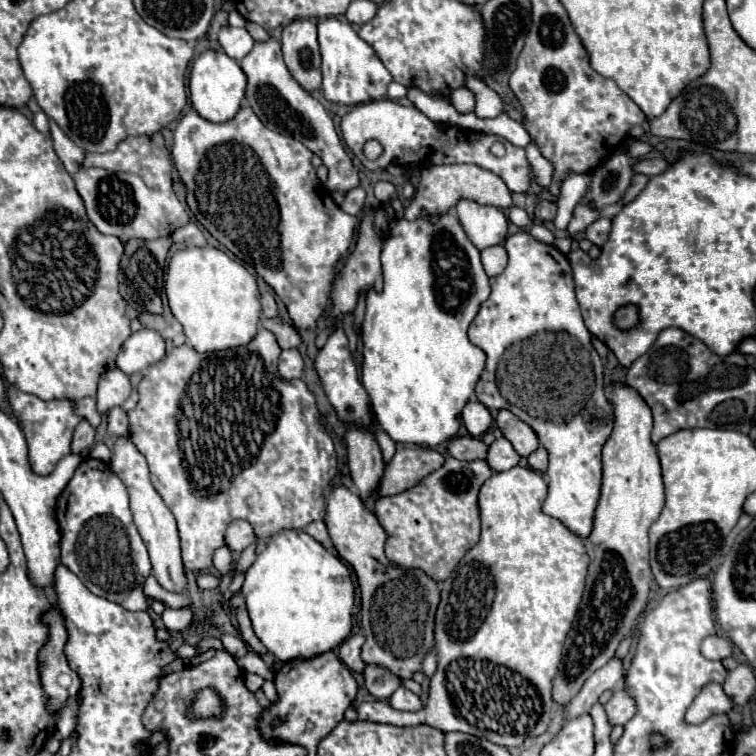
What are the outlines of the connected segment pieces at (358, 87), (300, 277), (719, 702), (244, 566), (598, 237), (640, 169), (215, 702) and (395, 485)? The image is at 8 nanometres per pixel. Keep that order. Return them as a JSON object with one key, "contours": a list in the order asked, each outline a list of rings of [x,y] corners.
{"contours":[[[[327,17],[319,21],[319,45],[323,55],[323,93],[329,101],[341,105],[357,105],[383,99],[387,85],[393,81],[375,51],[355,33],[349,21]]],[[[243,105],[237,115],[225,123],[211,123],[195,109],[187,111],[175,129],[171,153],[179,177],[187,187],[187,205],[197,221],[235,257],[251,261],[255,273],[261,275],[285,303],[297,329],[315,331],[319,317],[331,303],[329,293],[339,277],[335,265],[349,253],[359,219],[341,211],[319,183],[311,165],[313,153],[301,141],[267,129],[249,105]]],[[[707,683],[701,693],[695,697],[695,701],[691,703],[691,707],[687,709],[687,723],[703,723],[705,719],[709,719],[711,715],[719,715],[719,713],[727,713],[733,707],[731,699],[725,695],[723,687],[719,683]]],[[[249,545],[249,547],[239,555],[239,559],[237,559],[237,563],[235,563],[235,575],[247,571],[247,569],[251,567],[253,559],[255,559],[255,545]]],[[[601,217],[601,219],[597,219],[595,223],[591,223],[591,225],[587,227],[585,237],[587,237],[593,245],[601,247],[601,245],[607,241],[609,231],[611,231],[611,221],[609,221],[607,217]]],[[[641,159],[641,161],[633,163],[633,171],[653,177],[653,175],[659,175],[661,171],[665,171],[667,165],[669,163],[665,159]]],[[[201,691],[193,701],[195,717],[217,717],[221,715],[221,699],[217,699],[215,691]]],[[[399,447],[391,463],[385,467],[385,477],[379,487],[379,497],[397,495],[419,481],[429,473],[437,471],[445,463],[445,455],[439,451],[425,451],[425,447]]]]}

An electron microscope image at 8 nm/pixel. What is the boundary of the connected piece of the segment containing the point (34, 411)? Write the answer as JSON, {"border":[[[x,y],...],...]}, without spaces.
{"border":[[[9,385],[7,387],[7,399],[11,405],[11,411],[15,415],[15,419],[19,421],[19,425],[23,427],[27,445],[29,445],[29,465],[31,471],[35,475],[49,475],[55,465],[69,455],[69,445],[71,445],[71,437],[73,437],[73,429],[79,421],[83,421],[83,417],[79,417],[75,413],[75,403],[69,399],[61,399],[61,401],[43,401],[35,395],[23,393],[17,387]]]}

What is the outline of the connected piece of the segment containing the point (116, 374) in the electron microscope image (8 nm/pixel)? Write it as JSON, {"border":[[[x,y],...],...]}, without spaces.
{"border":[[[109,369],[101,377],[101,381],[99,381],[99,389],[97,389],[97,411],[99,413],[107,413],[113,407],[123,405],[129,395],[131,395],[129,377],[123,371],[119,371],[119,369]]]}

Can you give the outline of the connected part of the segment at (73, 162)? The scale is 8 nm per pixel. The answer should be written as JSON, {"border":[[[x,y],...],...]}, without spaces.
{"border":[[[51,121],[51,127],[49,127],[49,133],[51,133],[51,141],[53,141],[53,149],[57,153],[57,157],[63,161],[65,169],[73,175],[77,171],[77,167],[83,163],[83,149],[79,145],[75,145],[63,131],[61,127]]]}

